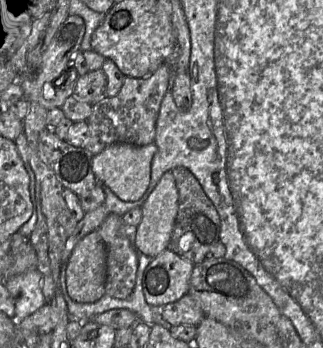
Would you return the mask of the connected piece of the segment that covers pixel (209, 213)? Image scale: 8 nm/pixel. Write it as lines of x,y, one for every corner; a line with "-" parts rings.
176,167
171,172
178,189
178,212
168,249
193,264
199,264
206,259
210,248
220,241
220,217
213,202
189,169

